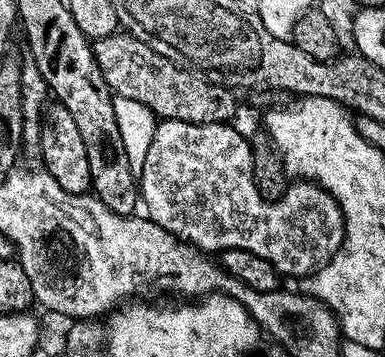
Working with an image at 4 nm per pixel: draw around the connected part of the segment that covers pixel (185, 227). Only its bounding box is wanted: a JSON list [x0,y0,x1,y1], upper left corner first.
[139,120,345,277]

